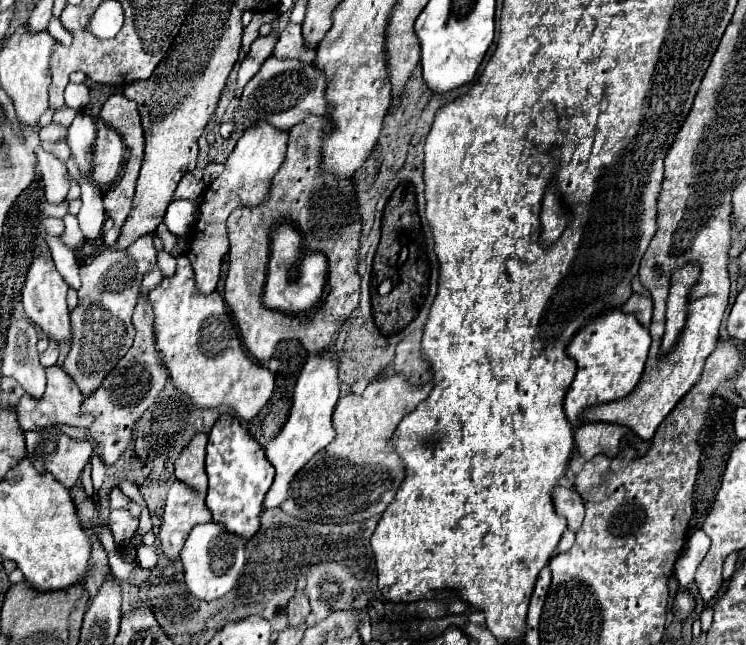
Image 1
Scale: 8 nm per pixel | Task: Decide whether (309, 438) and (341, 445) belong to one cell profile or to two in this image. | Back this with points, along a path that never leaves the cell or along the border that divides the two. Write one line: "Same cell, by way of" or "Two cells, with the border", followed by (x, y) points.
Two cells, with the border (291, 490), (291, 483), (295, 480), (296, 474), (301, 472), (302, 468), (320, 450), (327, 448), (328, 444), (335, 438), (333, 413), (339, 398)

